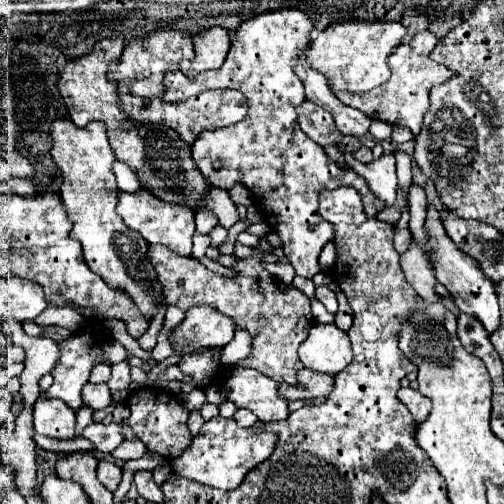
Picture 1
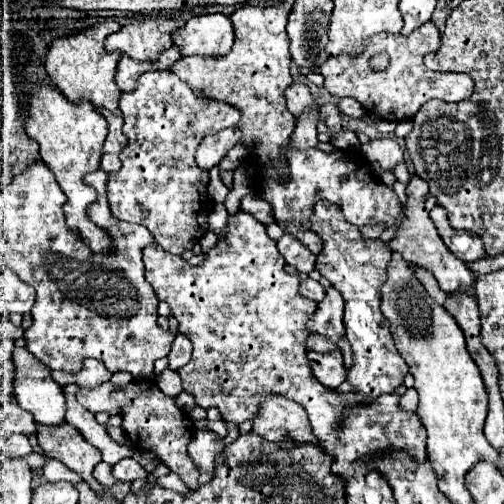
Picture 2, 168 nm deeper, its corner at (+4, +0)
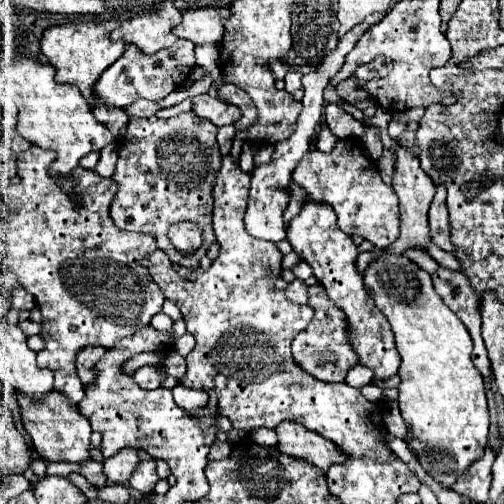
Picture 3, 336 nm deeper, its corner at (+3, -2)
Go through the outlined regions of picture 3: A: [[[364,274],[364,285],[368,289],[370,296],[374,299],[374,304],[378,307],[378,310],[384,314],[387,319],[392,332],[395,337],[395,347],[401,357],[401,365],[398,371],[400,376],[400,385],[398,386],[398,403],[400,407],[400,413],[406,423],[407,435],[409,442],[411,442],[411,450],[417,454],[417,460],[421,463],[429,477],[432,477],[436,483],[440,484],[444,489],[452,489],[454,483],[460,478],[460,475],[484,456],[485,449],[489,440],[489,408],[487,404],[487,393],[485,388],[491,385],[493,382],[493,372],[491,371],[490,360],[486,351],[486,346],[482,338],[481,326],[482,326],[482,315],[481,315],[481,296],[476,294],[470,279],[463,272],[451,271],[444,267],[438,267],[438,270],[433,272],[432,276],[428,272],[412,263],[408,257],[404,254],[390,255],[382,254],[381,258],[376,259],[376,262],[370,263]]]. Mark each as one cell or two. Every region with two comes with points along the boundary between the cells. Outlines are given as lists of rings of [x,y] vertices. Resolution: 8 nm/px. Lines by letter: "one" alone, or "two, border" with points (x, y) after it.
A: two, border (431, 276), (433, 289), (467, 330), (472, 342), (471, 362), (486, 386)

